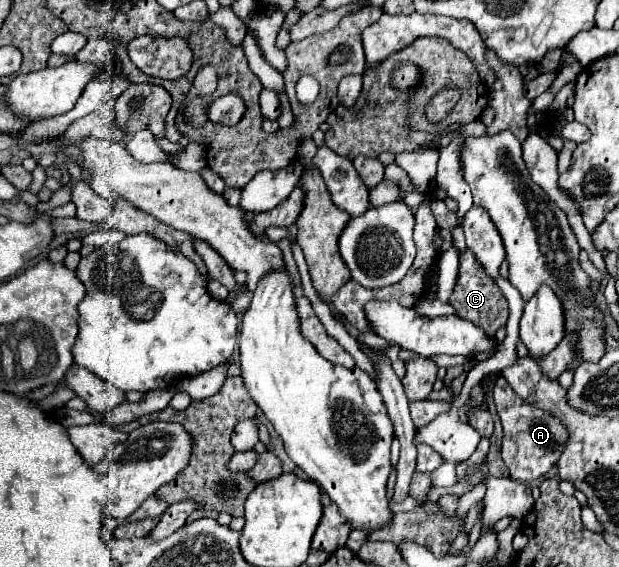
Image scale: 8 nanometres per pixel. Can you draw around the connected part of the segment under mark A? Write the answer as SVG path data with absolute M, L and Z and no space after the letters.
M503 376L497 378L493 396L497 404L497 414L503 424L503 460L507 464L509 476L521 482L541 480L563 454L567 444L567 428L563 428L561 420L555 420L549 412L541 412L533 404L521 400L507 384L507 380L503 380Z

